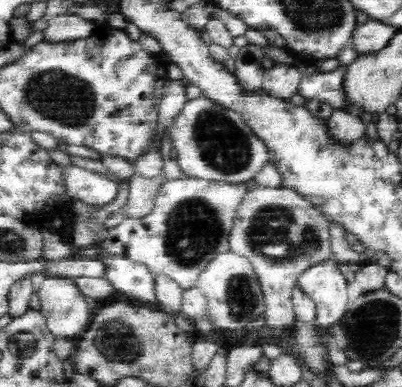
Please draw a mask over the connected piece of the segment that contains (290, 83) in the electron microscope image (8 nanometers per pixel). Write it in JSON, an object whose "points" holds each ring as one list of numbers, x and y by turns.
{"points":[[277,63,262,75,261,88,268,95,276,96,279,99,290,99,298,93,303,73,299,68]]}

